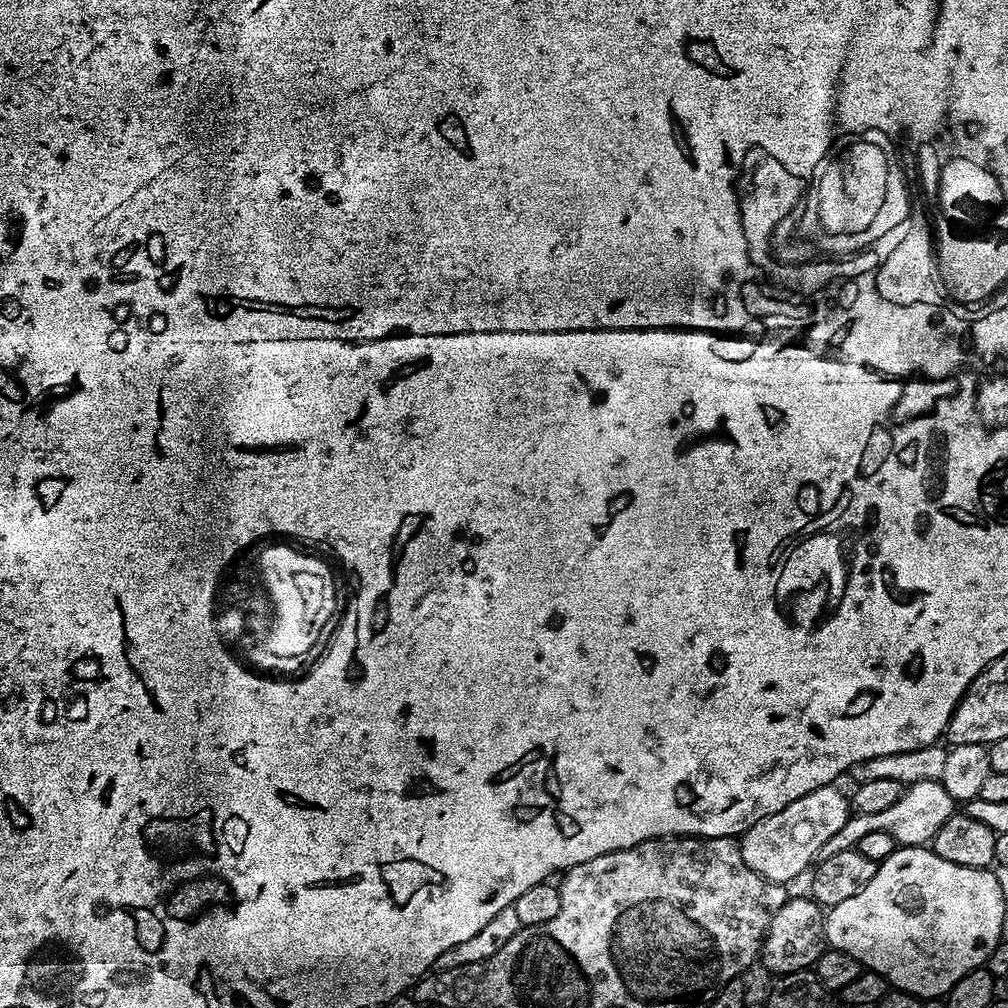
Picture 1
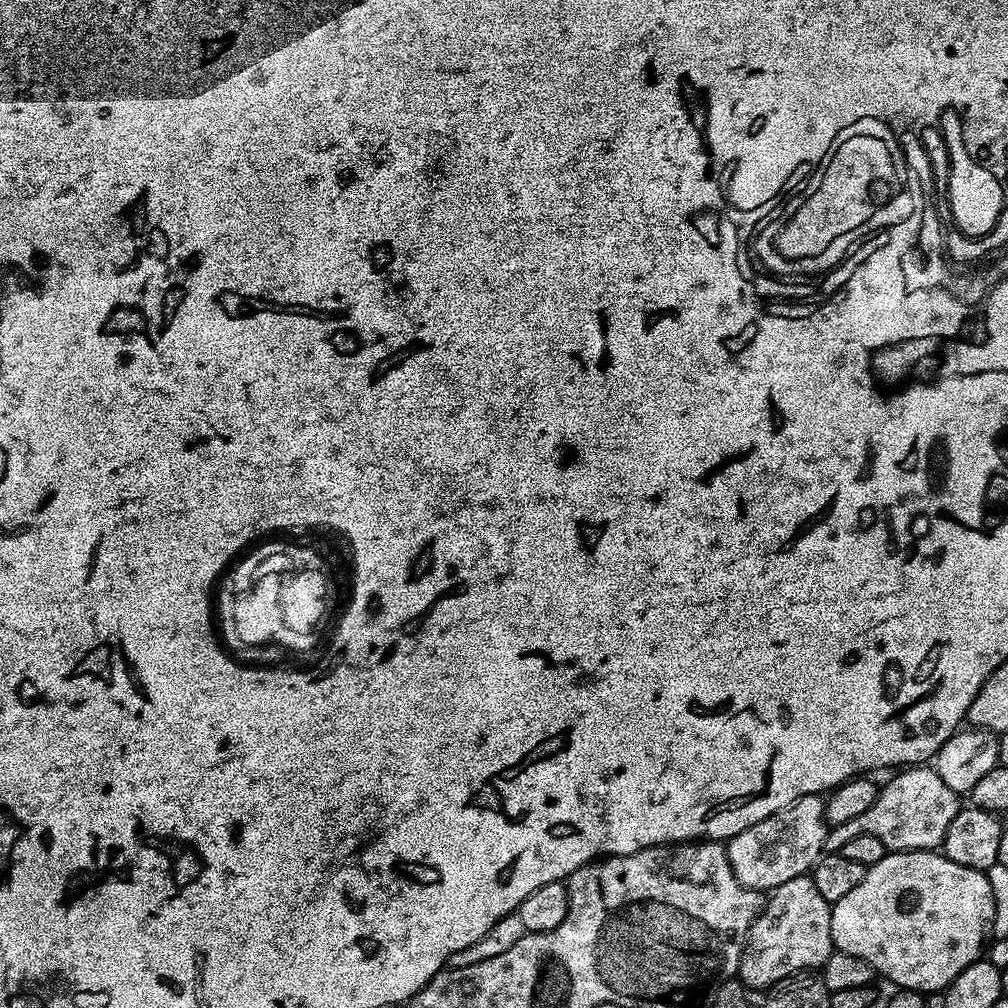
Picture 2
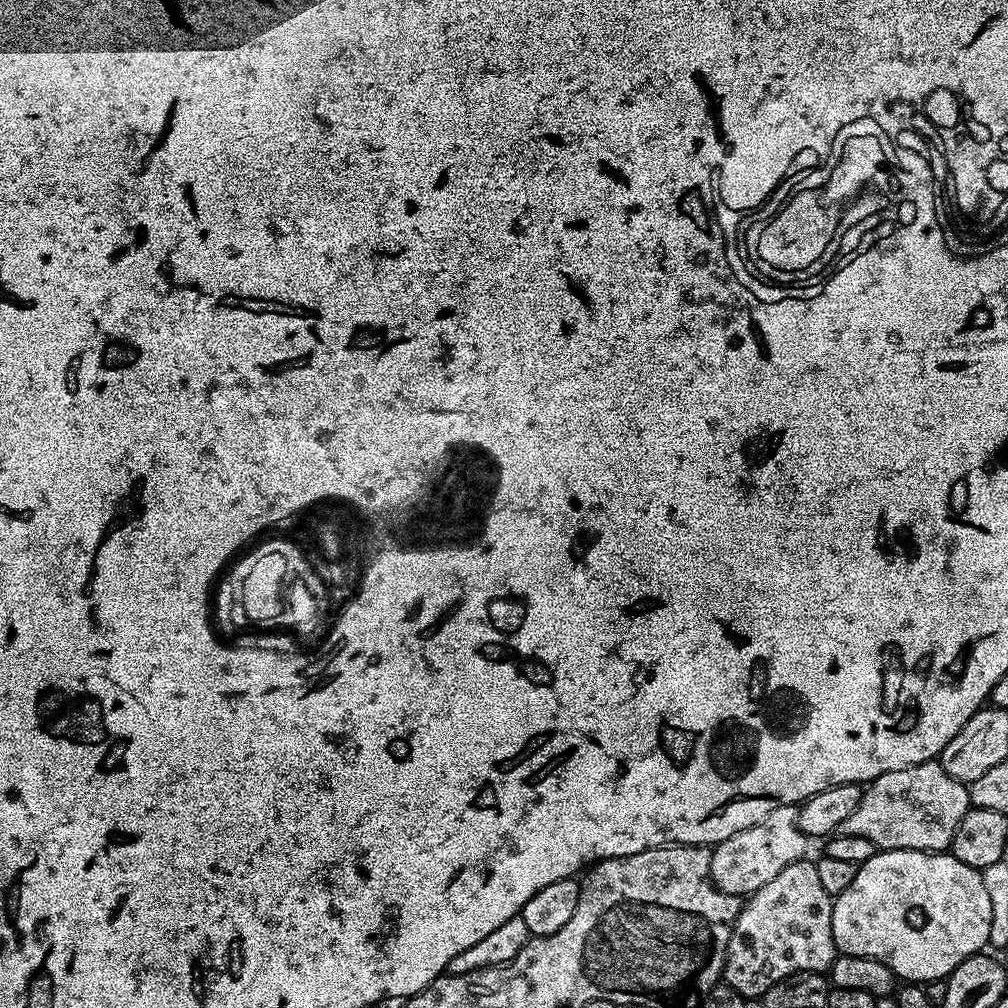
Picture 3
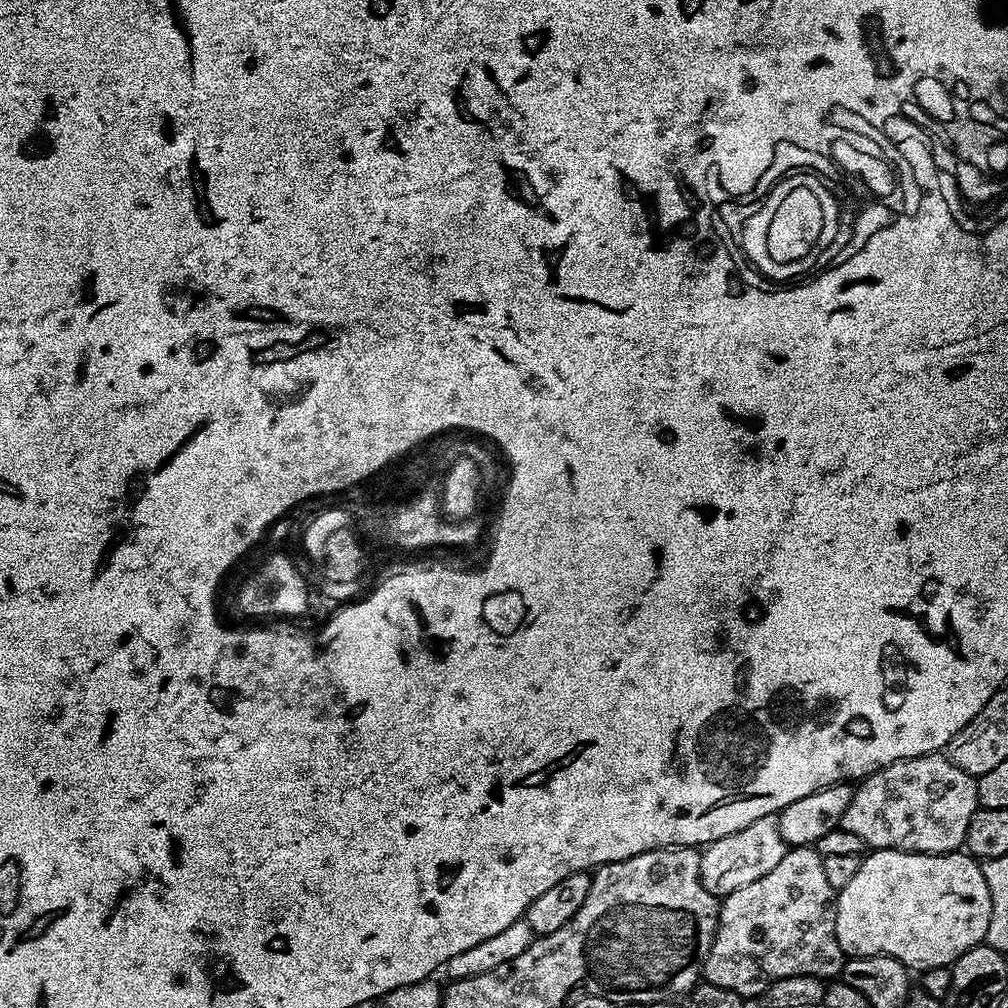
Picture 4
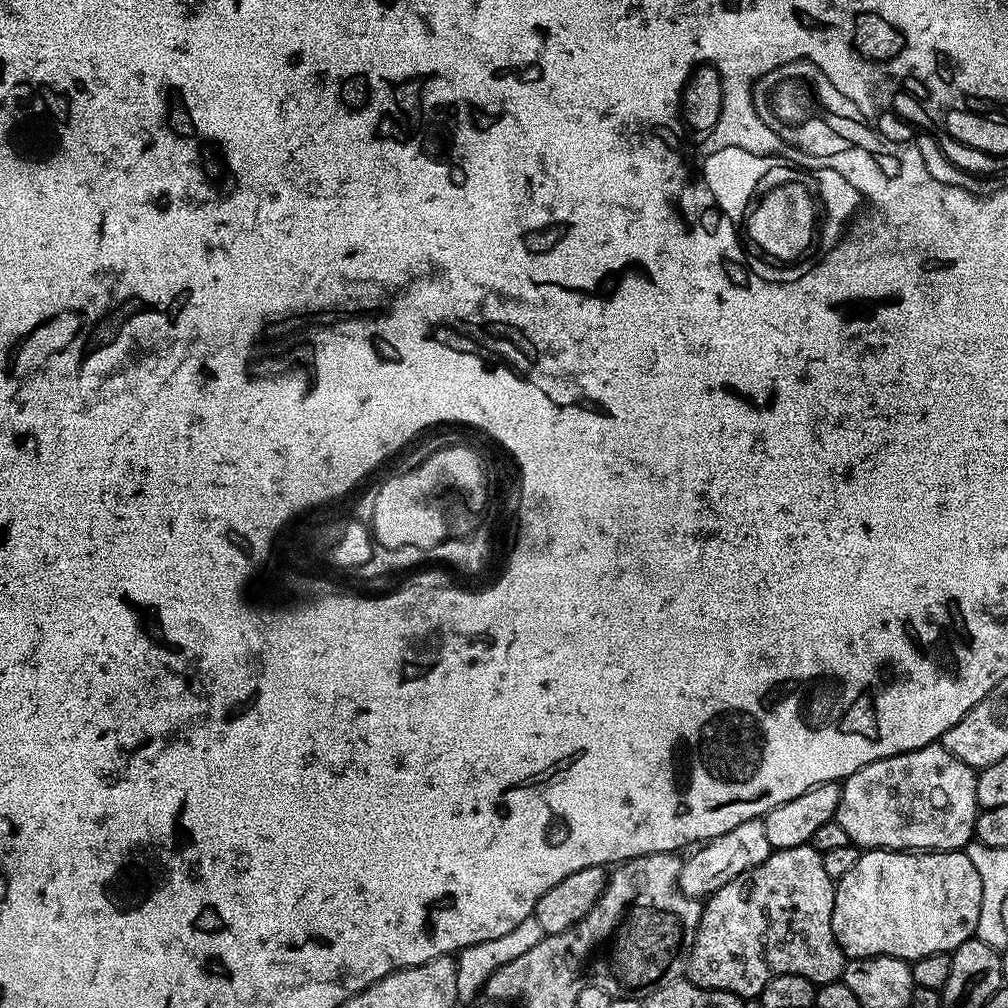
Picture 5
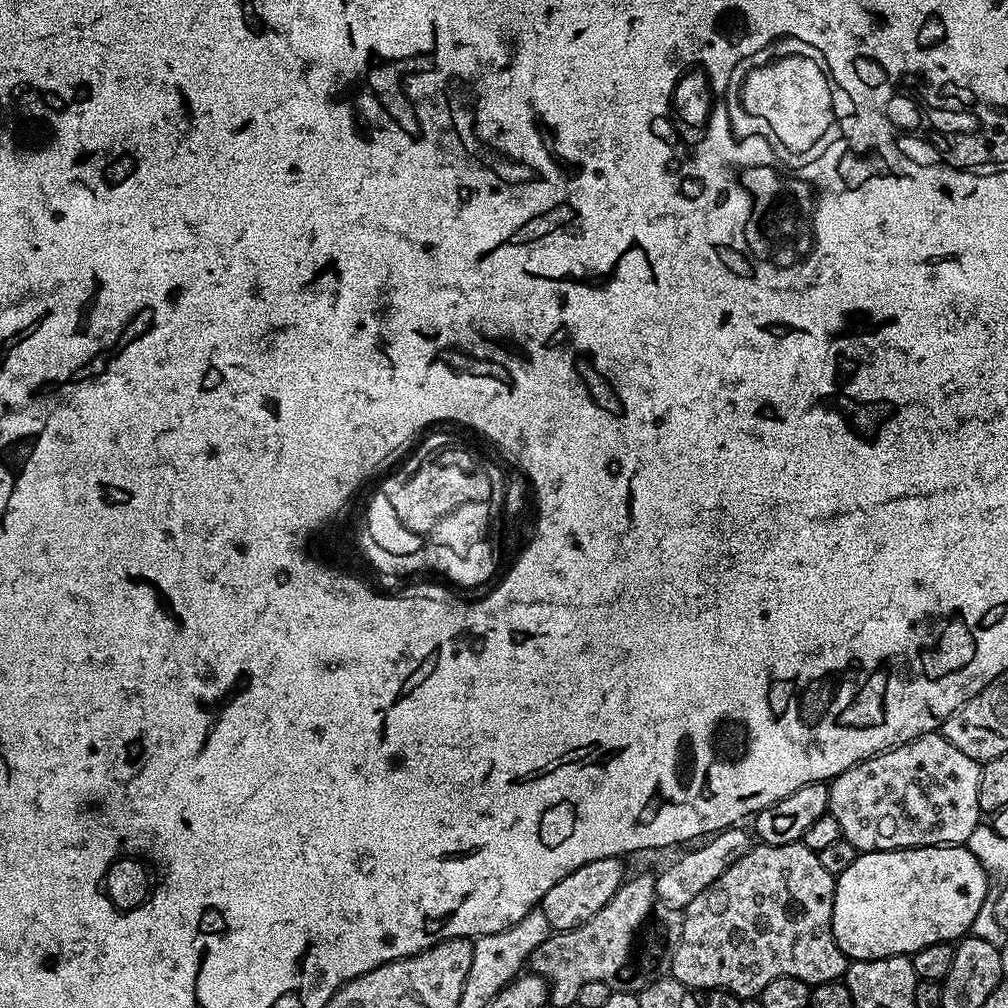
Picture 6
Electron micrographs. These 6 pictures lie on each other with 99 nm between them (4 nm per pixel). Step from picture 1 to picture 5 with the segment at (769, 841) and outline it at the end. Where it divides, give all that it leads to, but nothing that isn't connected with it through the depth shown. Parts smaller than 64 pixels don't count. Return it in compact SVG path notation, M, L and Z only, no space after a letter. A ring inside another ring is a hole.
M757 818L734 826L734 830L707 841L693 852L696 853L689 860L685 859L681 863L678 887L680 893L689 898L707 898L722 886L726 886L726 882L738 878L743 872L749 872L751 868L758 866L773 852L773 848L766 838L763 819Z

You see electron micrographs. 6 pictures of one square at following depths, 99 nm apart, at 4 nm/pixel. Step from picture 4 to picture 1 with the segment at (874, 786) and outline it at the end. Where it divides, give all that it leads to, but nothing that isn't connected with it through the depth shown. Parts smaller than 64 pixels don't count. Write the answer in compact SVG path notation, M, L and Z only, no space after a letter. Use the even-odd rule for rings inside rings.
M939 780L914 782L905 787L902 798L898 798L898 802L894 802L894 806L890 806L889 809L882 810L879 814L849 815L846 826L842 826L842 830L838 830L838 834L833 834L822 845L822 850L818 850L816 860L825 860L839 854L841 850L855 848L858 838L863 838L874 830L890 834L890 838L894 838L900 846L931 845L934 834L942 830L942 822L953 816L957 808L957 801L952 799L952 795L945 790Z

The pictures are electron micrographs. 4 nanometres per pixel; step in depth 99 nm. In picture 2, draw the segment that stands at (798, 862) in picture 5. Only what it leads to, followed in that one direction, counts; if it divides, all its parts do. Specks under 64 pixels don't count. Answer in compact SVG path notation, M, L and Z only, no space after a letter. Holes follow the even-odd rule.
M811 875L790 878L790 882L782 882L782 886L771 889L759 918L748 932L738 979L749 990L766 990L778 982L778 978L786 978L795 972L823 969L834 951L831 917L832 905L818 894L818 886L814 886Z

